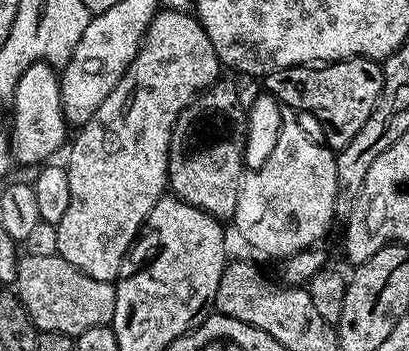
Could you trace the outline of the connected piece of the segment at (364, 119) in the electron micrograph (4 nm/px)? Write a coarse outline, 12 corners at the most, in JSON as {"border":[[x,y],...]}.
{"border":[[369,57],[266,74],[287,110],[311,113],[340,150],[368,123],[382,67]]}

